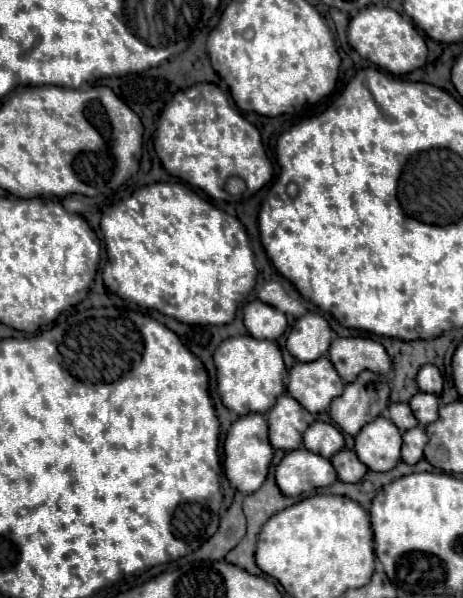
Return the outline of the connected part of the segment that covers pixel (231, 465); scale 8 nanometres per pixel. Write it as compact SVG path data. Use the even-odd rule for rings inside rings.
M250 413L232 423L226 441L224 441L224 469L228 481L244 495L260 489L268 475L268 467L272 461L274 449L268 441L268 425L260 413Z

